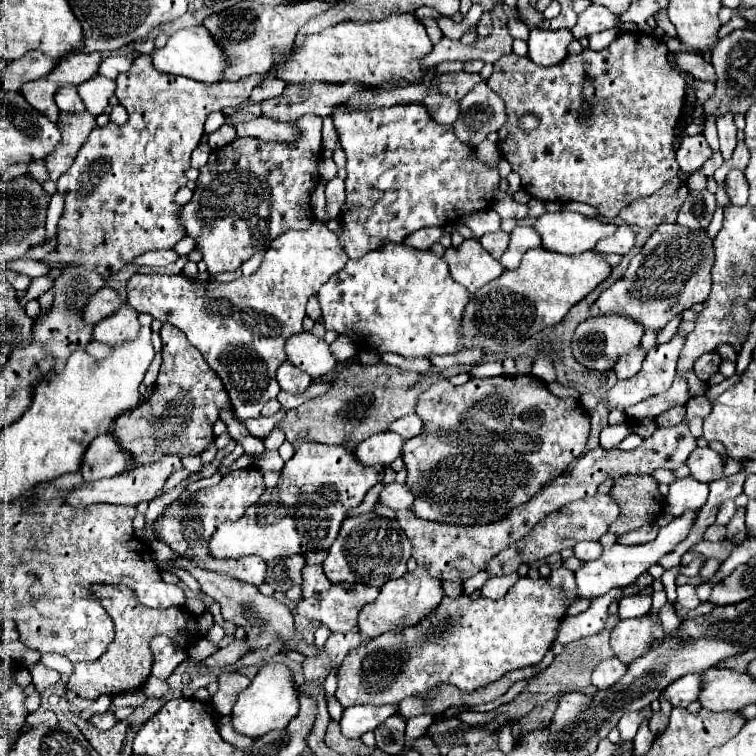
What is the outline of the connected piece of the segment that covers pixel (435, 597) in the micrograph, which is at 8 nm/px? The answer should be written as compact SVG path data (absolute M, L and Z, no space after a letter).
M420 571L414 573L406 573L400 579L390 579L382 589L378 599L372 605L366 605L360 615L358 615L358 629L360 635L370 641L376 639L382 633L388 631L400 631L404 627L416 625L420 619L428 617L442 601L444 593L442 593L442 585L440 581L436 581L434 577L420 577Z

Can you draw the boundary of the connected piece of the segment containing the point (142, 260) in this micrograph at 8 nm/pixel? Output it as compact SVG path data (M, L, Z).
M172 249L170 251L148 251L148 253L138 255L132 261L132 265L136 265L136 267L164 267L174 261L178 261L178 255Z

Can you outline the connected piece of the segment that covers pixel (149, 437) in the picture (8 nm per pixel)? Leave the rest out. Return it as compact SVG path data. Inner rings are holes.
M164 323L160 329L160 337L162 367L154 385L154 393L148 399L154 415L150 427L146 425L146 421L134 421L134 417L130 417L130 411L128 421L120 421L118 417L112 427L116 441L120 441L120 449L132 455L134 467L152 465L164 455L200 455L214 441L214 421L220 417L222 411L232 409L224 383L204 361L200 351L188 343L184 333L178 327Z

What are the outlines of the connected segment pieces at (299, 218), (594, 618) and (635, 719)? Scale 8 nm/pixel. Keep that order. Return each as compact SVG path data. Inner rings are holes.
M308 115L292 123L298 129L296 145L268 145L264 141L236 139L230 145L212 151L208 163L200 167L200 177L192 201L180 209L180 221L186 229L186 235L196 241L196 249L202 253L202 261L206 261L210 275L240 269L240 265L250 259L254 251L268 249L268 245L280 233L290 229L308 229L314 223L308 203L310 193L320 181L316 167L318 159L322 159L322 119Z
M612 589L606 595L596 597L588 611L580 613L576 617L564 617L564 621L560 621L560 625L558 625L558 635L556 635L554 643L566 645L568 641L576 641L580 637L594 635L600 629L604 629L606 619L608 619L608 605L620 597L622 597L622 589Z
M646 706L640 711L631 711L624 714L620 723L618 723L618 731L620 731L620 741L618 743L632 741L643 719L650 720L652 716L653 711L650 706Z

